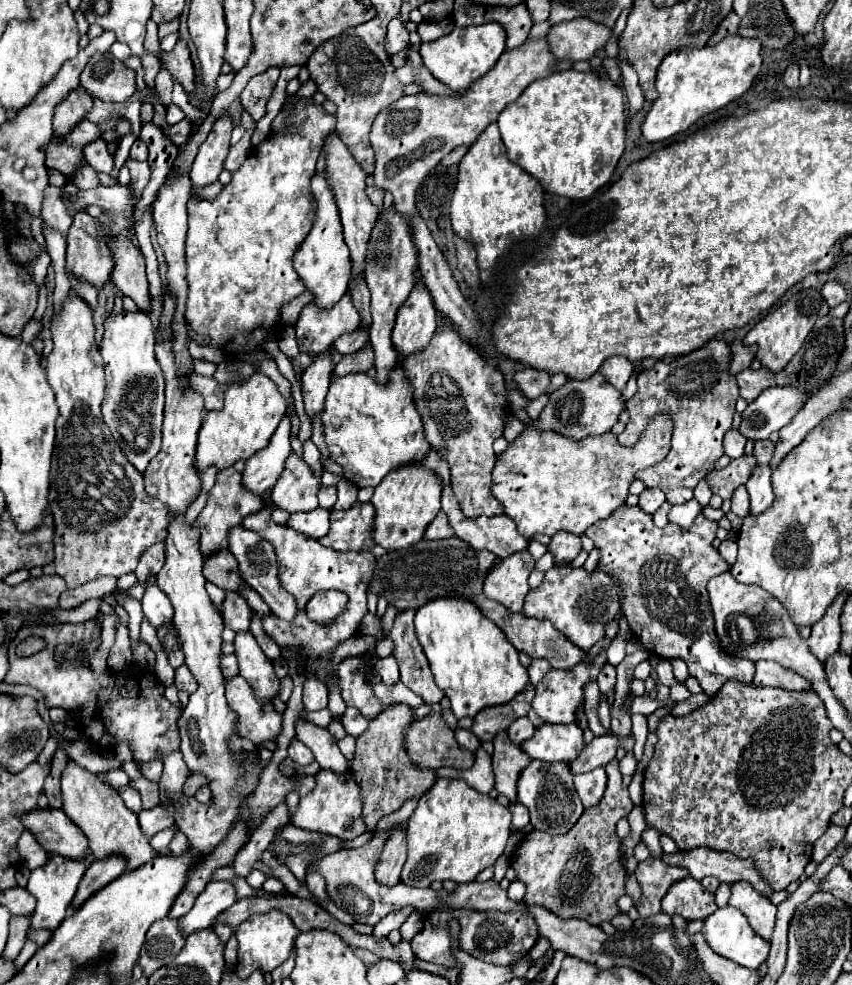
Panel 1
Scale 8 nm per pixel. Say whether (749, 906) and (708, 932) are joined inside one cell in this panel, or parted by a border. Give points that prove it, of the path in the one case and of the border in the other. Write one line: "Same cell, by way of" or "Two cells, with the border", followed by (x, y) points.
Two cells, with the border (728, 904), (738, 909), (747, 917), (751, 929), (759, 937), (770, 941)

